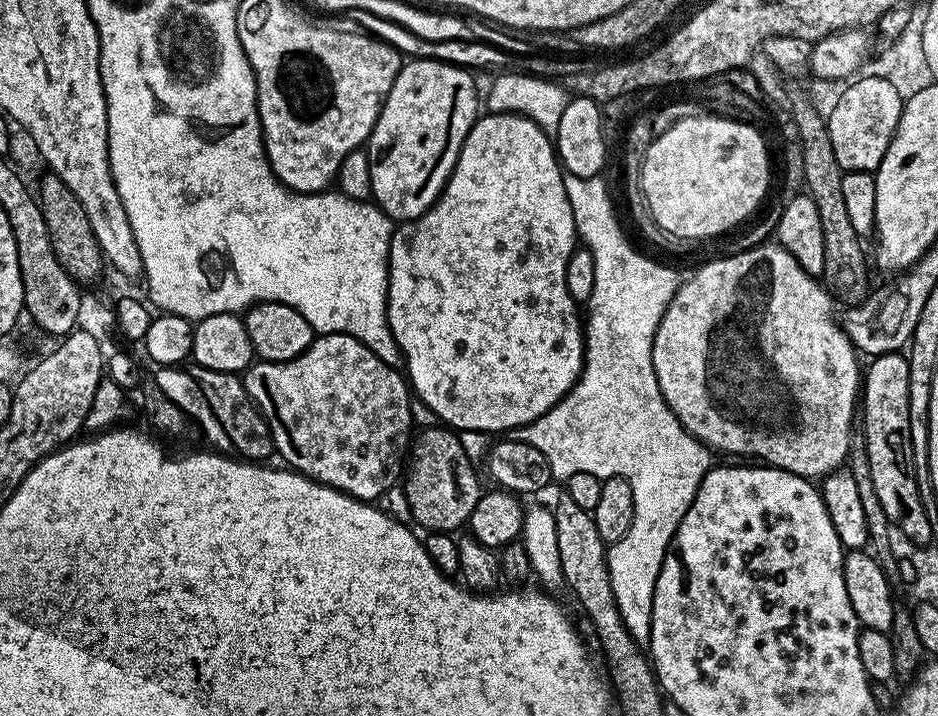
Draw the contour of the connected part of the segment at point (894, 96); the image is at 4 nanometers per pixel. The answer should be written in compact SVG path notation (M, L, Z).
M887 75L858 79L848 84L853 83L837 98L832 113L827 113L827 126L834 157L844 172L875 173L890 142L896 137L896 128L900 125L900 115L904 112L906 100L901 89L888 81Z

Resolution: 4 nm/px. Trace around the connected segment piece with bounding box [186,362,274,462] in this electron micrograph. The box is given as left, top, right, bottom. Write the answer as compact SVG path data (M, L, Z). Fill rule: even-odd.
M195 362L187 365L186 373L198 382L198 386L210 390L212 409L218 418L218 422L226 430L229 445L233 449L236 447L237 450L235 449L235 451L249 462L267 461L267 456L273 455L274 452L270 428L264 415L260 413L260 407L250 398L243 379L235 372L210 370Z

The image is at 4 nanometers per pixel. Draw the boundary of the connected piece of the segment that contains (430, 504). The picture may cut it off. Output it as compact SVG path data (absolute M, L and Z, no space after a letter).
M436 427L440 428L426 428L413 439L403 481L404 492L418 525L428 532L451 533L469 521L482 495L482 487L465 448L455 437L457 435L447 427Z

